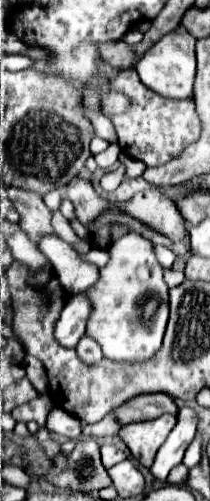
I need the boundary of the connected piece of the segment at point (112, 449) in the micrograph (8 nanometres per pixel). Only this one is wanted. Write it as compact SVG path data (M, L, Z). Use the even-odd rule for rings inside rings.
M104 444L100 448L100 452L102 452L102 464L104 464L104 468L110 468L110 466L126 460L126 454L122 450L118 450L114 444Z

